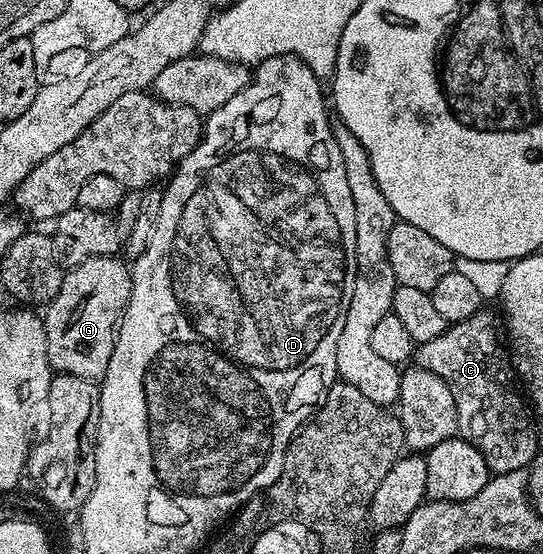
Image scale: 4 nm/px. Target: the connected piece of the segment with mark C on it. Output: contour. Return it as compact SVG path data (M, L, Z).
M477 310L468 316L468 320L447 325L446 330L436 336L436 340L417 343L412 355L417 365L446 381L456 400L456 406L466 406L466 414L482 414L482 410L486 410L494 398L502 398L502 394L506 394L506 390L510 390L511 384L516 381L507 351L504 346L502 351L502 346L498 343L499 323L498 326L494 323L488 310Z

